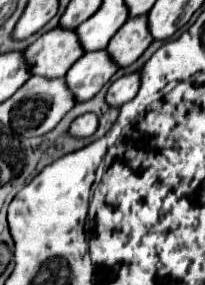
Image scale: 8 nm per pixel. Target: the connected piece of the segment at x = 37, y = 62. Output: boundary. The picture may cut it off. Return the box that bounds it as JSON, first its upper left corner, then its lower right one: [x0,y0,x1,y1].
[24,28,82,78]

